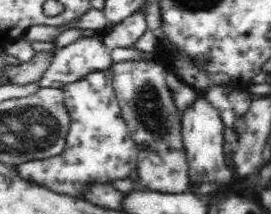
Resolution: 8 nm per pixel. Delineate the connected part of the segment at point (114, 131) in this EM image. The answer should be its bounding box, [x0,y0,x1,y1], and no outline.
[16,69,139,198]

